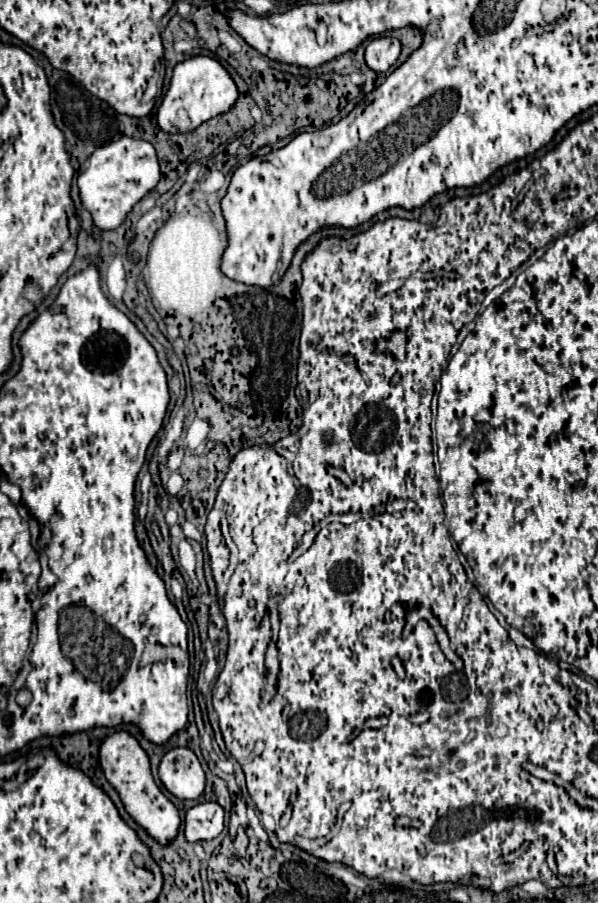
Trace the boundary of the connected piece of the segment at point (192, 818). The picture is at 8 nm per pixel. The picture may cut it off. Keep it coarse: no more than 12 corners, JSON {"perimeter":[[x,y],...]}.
{"perimeter":[[200,802],[186,812],[186,840],[216,838],[224,810]]}

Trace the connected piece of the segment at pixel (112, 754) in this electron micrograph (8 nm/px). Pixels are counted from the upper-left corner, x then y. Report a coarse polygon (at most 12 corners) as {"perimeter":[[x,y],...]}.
{"perimeter":[[128,732],[100,746],[106,780],[130,818],[158,844],[180,830],[180,814],[150,774]]}

